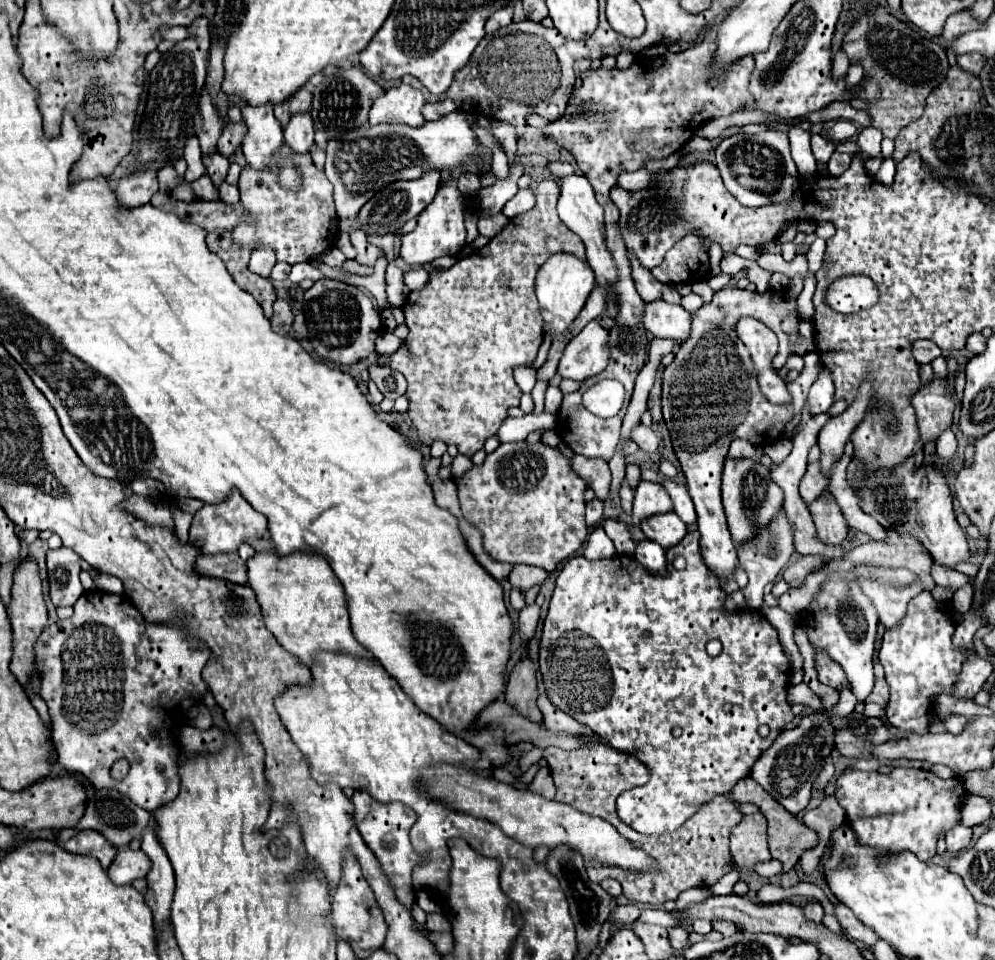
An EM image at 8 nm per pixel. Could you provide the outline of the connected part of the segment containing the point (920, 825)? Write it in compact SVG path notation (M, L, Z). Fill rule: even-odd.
M896 767L890 773L844 771L836 783L836 799L844 807L848 825L854 829L860 845L886 851L888 855L912 851L920 861L930 861L936 855L936 843L940 835L948 833L954 825L960 823L960 813L962 813L966 797L968 793L960 777L940 779L932 771L926 771L926 769Z

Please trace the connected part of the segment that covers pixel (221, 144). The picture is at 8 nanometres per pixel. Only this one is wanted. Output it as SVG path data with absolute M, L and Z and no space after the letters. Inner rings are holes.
M226 123L222 137L218 141L218 153L222 153L224 157L232 157L234 151L242 145L246 137L246 125L238 125L238 123Z

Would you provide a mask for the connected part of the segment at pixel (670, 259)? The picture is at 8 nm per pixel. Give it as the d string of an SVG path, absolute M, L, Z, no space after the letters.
M686 233L666 255L664 261L652 269L652 275L666 285L686 285L704 279L710 271L710 257L702 239Z

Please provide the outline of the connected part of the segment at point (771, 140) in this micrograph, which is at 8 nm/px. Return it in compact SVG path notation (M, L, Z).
M762 131L756 135L736 133L716 147L716 167L720 169L726 189L744 207L762 207L790 201L798 181L798 169L790 157L788 135L782 131Z

